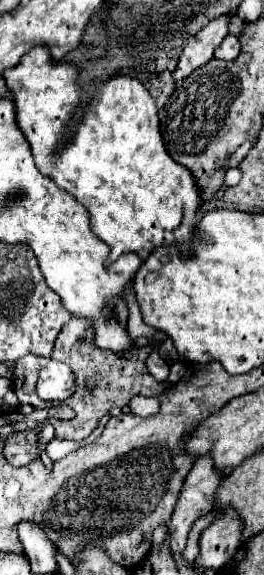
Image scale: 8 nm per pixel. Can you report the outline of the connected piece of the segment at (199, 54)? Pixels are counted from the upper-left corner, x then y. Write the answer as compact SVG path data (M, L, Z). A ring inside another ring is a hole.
M222 16L222 18L212 20L204 30L200 30L194 38L186 42L178 58L178 66L174 70L176 86L180 84L180 80L196 72L200 66L204 66L214 56L214 48L224 40L226 34L228 34L228 16Z

